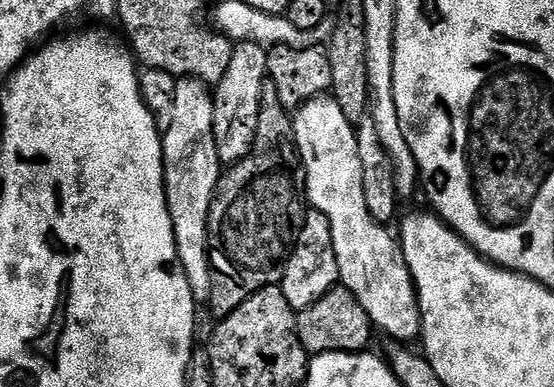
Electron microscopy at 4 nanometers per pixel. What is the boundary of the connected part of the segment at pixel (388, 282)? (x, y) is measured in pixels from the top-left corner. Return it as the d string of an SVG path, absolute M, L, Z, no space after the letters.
M327 94L314 96L307 100L294 113L295 145L299 148L299 157L303 159L303 169L307 171L307 198L314 211L325 214L329 218L329 226L333 234L333 250L337 254L337 266L342 287L348 288L365 306L365 314L369 314L372 325L383 332L388 332L395 340L420 339L419 327L423 319L419 313L419 296L415 292L415 283L411 277L409 266L403 257L402 247L384 226L373 218L365 200L365 178L361 172L361 154L359 153L359 137L356 125L345 118L345 110L337 106L337 102Z

